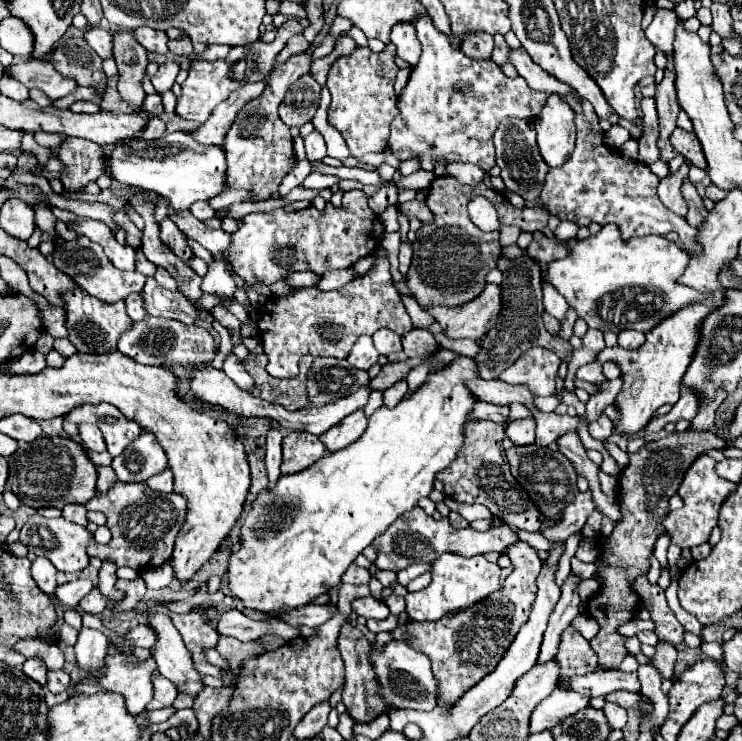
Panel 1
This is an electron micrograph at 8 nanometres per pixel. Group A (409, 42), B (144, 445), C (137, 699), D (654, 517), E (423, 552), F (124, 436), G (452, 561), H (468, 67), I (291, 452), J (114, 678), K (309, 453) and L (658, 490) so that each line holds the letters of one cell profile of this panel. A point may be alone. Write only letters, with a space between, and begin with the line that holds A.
A
B
C J
D L
E
F
G
H
I K

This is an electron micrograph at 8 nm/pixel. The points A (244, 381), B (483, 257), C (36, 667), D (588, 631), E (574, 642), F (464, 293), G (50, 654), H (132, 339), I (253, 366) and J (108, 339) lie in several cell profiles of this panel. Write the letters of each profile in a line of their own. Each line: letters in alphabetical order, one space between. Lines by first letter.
A
B F
C
D
E
G
H
I
J

